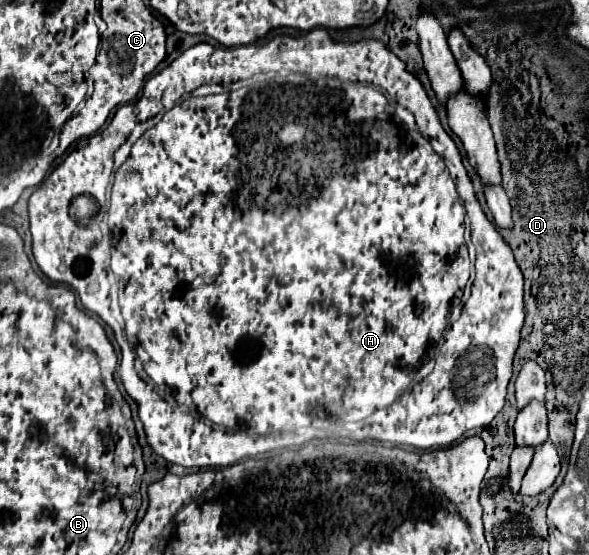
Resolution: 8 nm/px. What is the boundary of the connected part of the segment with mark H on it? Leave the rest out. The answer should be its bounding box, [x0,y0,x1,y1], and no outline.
[29,29,525,467]

